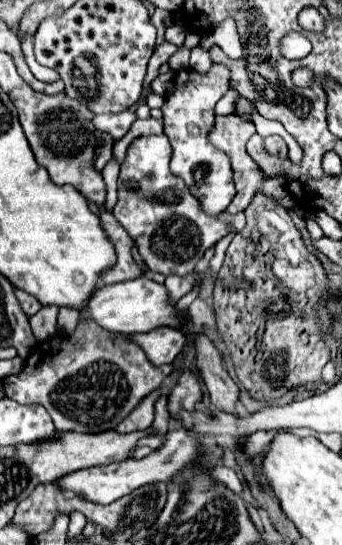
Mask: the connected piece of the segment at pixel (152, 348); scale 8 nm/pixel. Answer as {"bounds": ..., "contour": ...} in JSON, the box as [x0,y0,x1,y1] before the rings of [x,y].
{"bounds":[129,327,185,365],"contour":[[[157,327],[149,333],[133,333],[129,341],[137,343],[153,365],[171,363],[185,345],[185,333],[177,327]]]}

